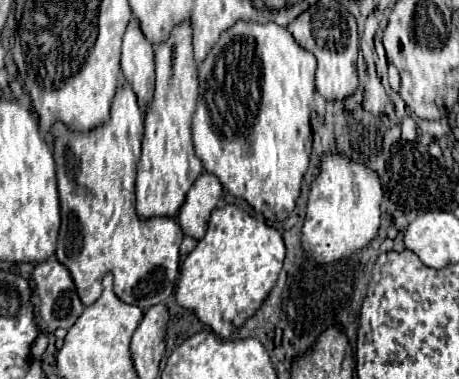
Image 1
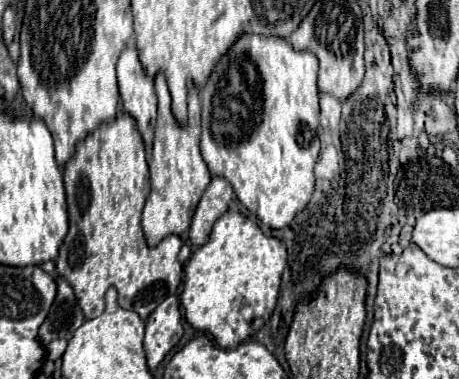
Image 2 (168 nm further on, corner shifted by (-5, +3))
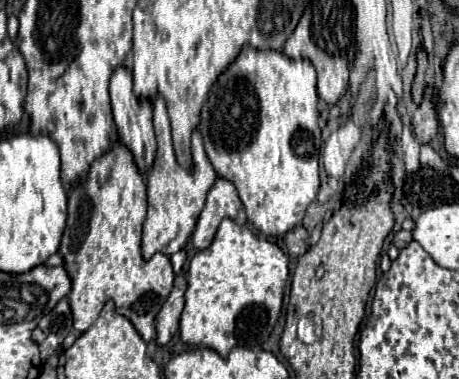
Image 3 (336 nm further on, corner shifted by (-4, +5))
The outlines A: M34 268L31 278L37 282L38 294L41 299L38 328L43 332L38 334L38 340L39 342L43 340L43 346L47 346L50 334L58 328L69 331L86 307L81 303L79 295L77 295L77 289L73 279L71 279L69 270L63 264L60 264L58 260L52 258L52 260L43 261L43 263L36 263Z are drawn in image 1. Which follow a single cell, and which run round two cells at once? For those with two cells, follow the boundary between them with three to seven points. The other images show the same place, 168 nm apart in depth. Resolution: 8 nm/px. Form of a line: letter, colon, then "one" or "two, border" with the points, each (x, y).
A: one

